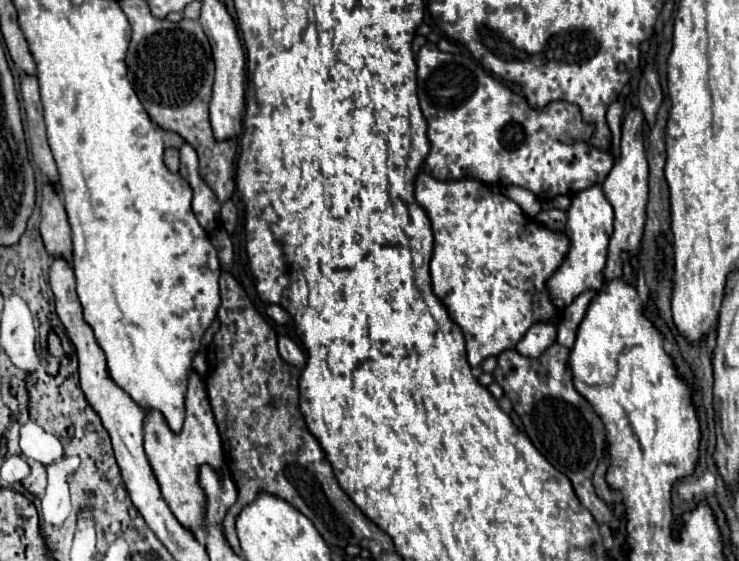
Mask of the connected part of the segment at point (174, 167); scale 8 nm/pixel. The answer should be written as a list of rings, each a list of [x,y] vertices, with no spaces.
[[[167,148],[163,154],[163,162],[171,172],[179,170],[179,150],[177,148]]]

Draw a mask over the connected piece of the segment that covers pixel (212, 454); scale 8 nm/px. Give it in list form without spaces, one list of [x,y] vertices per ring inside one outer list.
[[[197,372],[189,376],[189,390],[187,390],[187,418],[183,424],[181,434],[173,434],[165,422],[165,418],[151,410],[145,418],[145,452],[161,486],[161,494],[171,508],[173,516],[179,520],[181,526],[197,534],[203,530],[203,518],[207,508],[207,496],[199,484],[199,468],[201,464],[209,464],[215,472],[223,468],[223,450],[221,450],[221,436],[205,394],[205,384]]]

